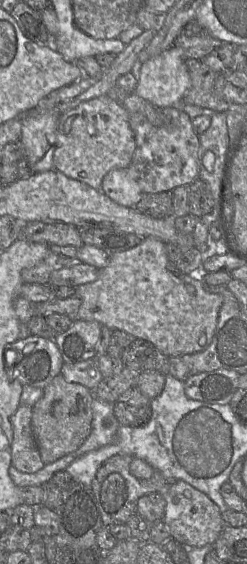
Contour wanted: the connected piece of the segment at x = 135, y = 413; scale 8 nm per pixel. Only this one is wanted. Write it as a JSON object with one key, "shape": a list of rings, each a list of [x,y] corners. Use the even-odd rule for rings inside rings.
{"shape":[[[134,386],[115,401],[113,412],[122,426],[144,426],[151,418],[151,400]]]}

